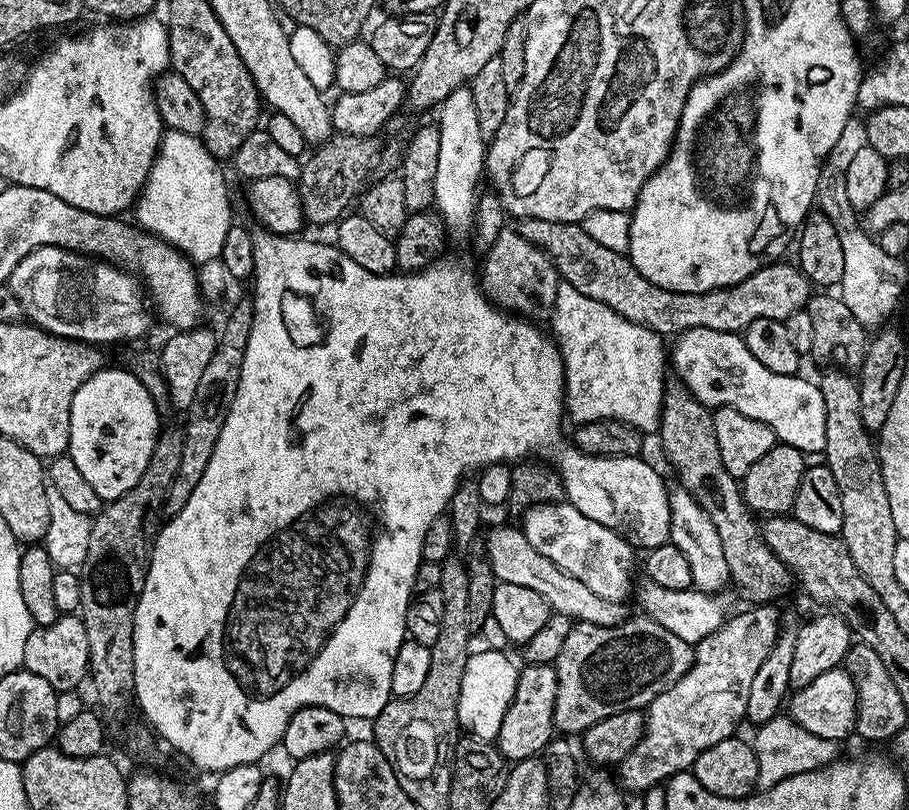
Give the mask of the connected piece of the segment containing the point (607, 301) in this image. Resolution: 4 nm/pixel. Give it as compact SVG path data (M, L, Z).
M526 218L520 220L515 229L522 238L534 242L534 246L548 253L561 281L574 286L578 294L586 294L586 298L594 298L594 302L610 306L610 310L622 314L622 318L638 326L646 326L665 338L675 338L695 328L740 334L755 320L783 322L790 318L790 314L805 311L809 298L814 295L814 285L808 281L806 274L795 263L785 262L773 262L759 268L750 274L750 278L732 288L709 292L671 292L644 277L625 253L606 250L606 246L594 242L594 238L590 238L579 223Z

